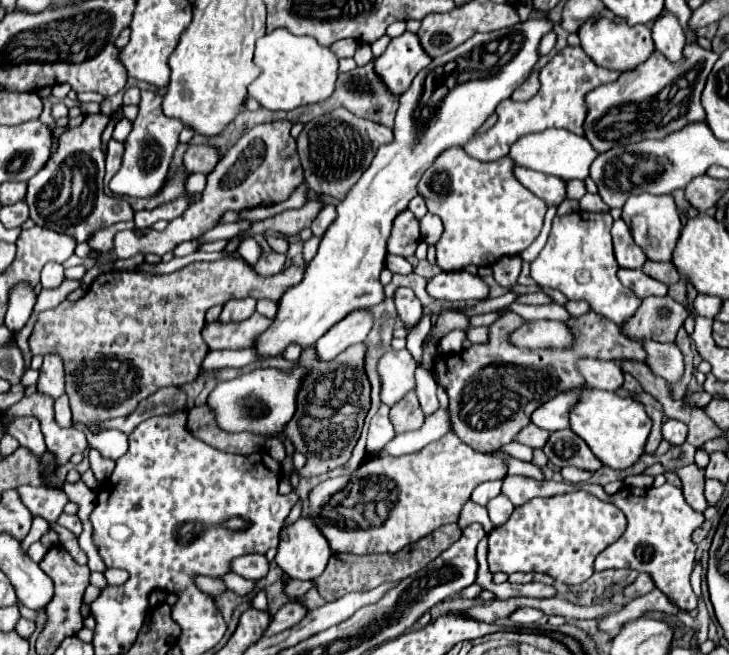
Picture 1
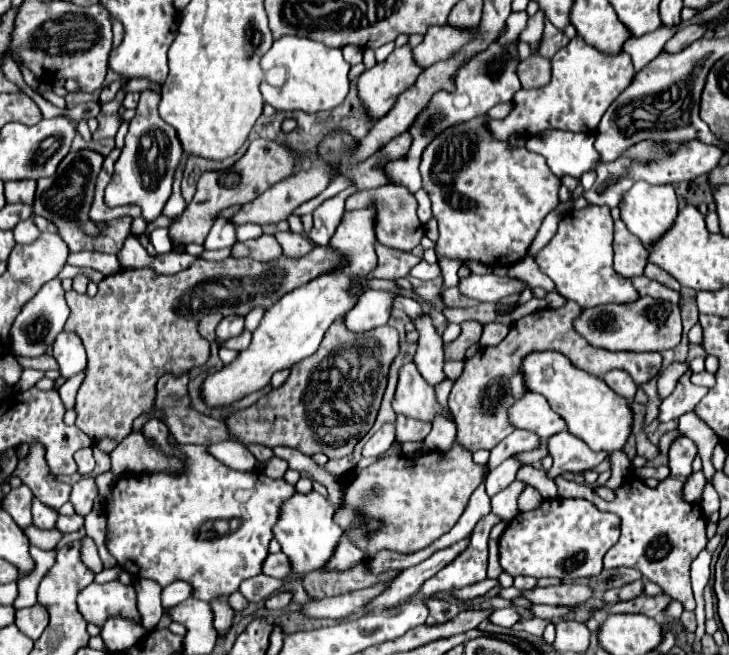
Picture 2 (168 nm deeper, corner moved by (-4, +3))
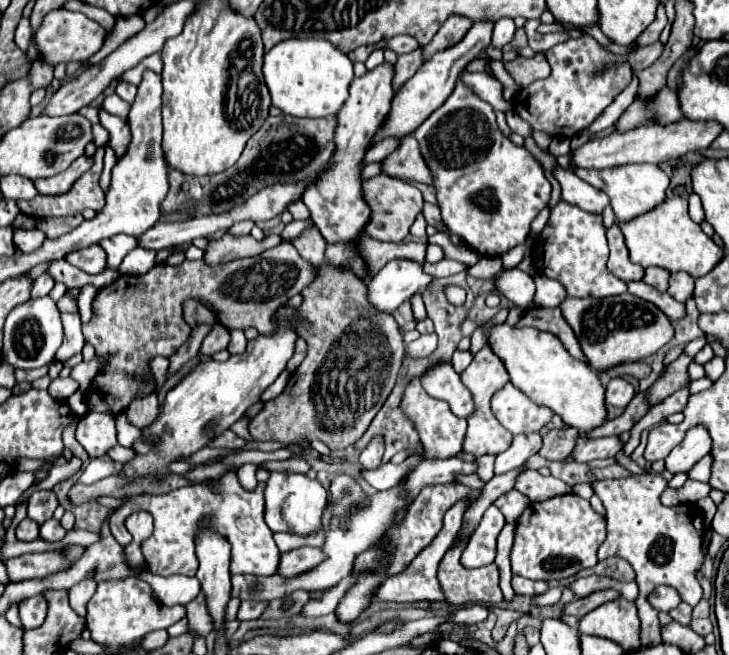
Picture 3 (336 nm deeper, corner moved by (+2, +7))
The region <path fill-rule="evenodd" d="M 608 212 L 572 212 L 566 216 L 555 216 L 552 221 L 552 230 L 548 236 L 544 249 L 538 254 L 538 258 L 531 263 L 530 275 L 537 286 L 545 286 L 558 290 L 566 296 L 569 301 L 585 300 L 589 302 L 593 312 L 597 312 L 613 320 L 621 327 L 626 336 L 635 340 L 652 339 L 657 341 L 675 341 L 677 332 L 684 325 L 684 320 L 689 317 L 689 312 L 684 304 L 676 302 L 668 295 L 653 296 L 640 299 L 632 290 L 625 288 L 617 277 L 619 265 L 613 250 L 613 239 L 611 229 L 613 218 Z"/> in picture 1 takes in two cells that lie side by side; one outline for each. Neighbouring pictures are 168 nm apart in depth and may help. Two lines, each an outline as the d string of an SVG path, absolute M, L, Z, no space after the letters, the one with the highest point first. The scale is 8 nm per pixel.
M572 212L555 216L544 249L531 263L530 275L537 286L558 290L569 301L585 300L593 312L613 320L618 327L632 319L642 304L632 290L625 288L617 277L619 265L613 250L611 229L613 218L608 212Z
M668 295L642 299L632 319L621 325L621 330L635 340L652 339L675 341L677 332L689 317L684 304Z

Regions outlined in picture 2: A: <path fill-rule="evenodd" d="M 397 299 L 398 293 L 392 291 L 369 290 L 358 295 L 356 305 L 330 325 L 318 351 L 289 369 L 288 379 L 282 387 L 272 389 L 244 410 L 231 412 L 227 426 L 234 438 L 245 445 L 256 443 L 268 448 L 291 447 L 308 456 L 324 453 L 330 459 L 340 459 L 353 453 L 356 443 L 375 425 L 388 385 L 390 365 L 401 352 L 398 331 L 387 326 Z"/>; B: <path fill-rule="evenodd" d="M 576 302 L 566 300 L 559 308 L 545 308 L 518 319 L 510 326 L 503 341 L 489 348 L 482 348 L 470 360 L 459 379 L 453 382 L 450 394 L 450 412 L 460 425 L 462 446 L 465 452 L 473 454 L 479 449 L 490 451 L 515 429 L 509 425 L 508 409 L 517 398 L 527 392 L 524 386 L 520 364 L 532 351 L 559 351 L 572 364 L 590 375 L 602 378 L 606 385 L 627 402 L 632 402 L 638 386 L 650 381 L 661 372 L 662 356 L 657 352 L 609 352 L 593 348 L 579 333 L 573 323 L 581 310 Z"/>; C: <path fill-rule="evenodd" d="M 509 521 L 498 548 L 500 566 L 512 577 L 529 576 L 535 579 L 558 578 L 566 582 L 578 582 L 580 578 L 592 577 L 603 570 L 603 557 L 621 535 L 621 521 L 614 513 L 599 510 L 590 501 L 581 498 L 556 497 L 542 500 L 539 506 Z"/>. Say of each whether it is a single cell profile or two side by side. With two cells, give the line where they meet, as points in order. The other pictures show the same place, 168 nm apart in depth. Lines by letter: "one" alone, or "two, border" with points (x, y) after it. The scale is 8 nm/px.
A: two, border (345, 316), (345, 326), (354, 332), (363, 332), (380, 325), (386, 326)
B: two, border (600, 377), (608, 370), (620, 368), (637, 386)
C: one

